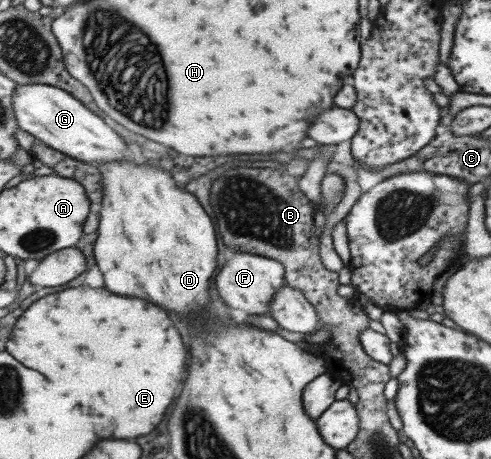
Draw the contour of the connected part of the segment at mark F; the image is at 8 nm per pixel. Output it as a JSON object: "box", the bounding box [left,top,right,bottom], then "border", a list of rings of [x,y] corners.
{"box":[213,250,286,316],"border":[[[233,250],[223,268],[215,274],[213,286],[231,308],[245,310],[249,315],[267,316],[275,294],[286,284],[284,274],[284,266],[277,260]]]}

